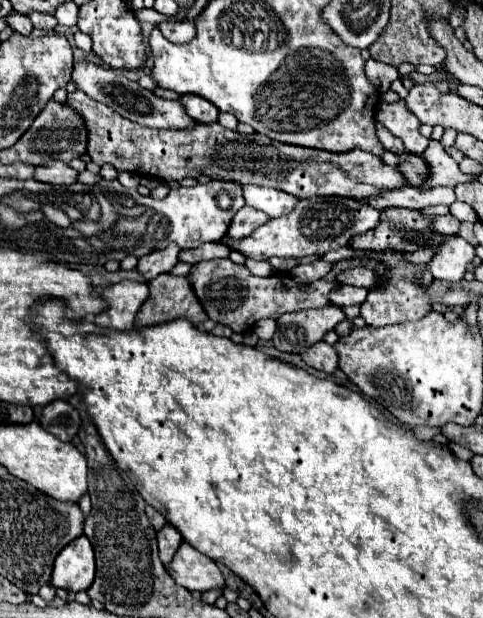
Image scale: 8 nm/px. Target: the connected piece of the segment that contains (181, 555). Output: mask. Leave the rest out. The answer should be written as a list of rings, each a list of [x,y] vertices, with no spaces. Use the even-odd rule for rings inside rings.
[[[183,543],[179,547],[167,571],[181,587],[189,591],[209,591],[225,587],[225,577],[217,563],[193,549],[189,543]]]

